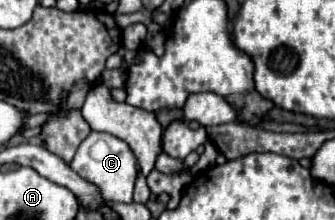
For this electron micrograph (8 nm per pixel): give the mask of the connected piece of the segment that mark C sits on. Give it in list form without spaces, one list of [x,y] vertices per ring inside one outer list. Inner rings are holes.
[[[91,131],[91,135],[79,145],[79,149],[71,161],[71,169],[77,175],[81,175],[83,179],[87,179],[89,183],[95,183],[95,187],[99,187],[103,199],[115,201],[115,203],[133,203],[133,189],[135,189],[135,181],[137,181],[137,161],[129,149],[129,145],[123,143],[121,139],[117,139],[109,133]]]

